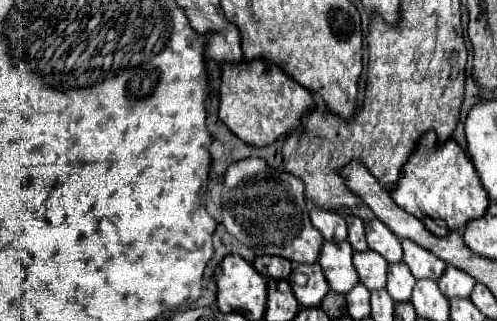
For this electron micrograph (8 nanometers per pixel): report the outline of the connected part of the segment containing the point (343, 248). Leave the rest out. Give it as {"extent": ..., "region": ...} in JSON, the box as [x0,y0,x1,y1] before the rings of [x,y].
{"extent":[319,240,359,294],"region":[[[327,240],[323,242],[319,264],[333,292],[347,294],[359,282],[359,276],[351,258],[353,258],[353,248],[351,244],[347,244],[347,240],[339,244],[327,242]]]}

